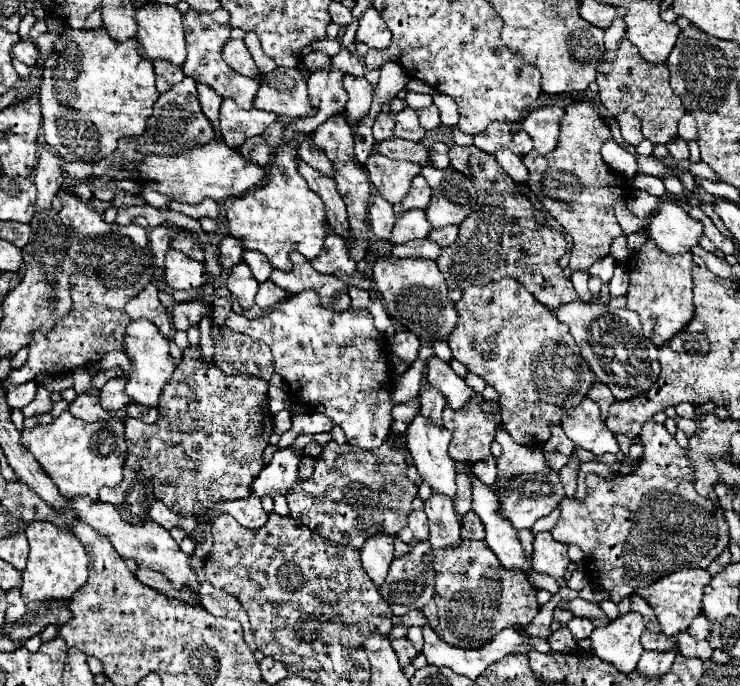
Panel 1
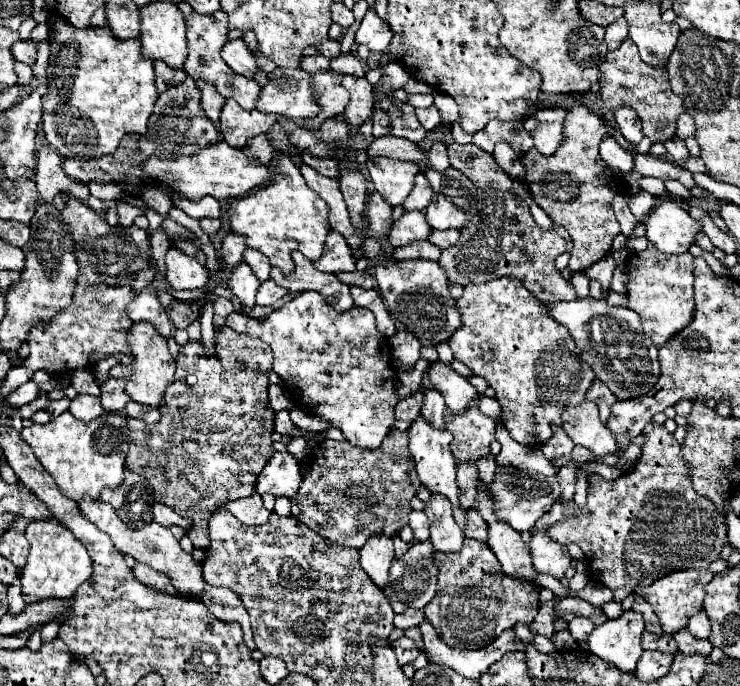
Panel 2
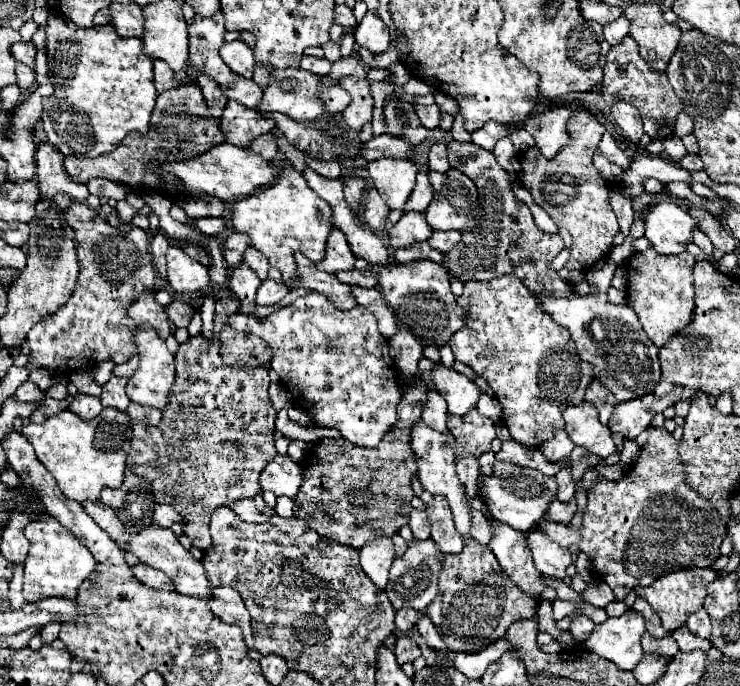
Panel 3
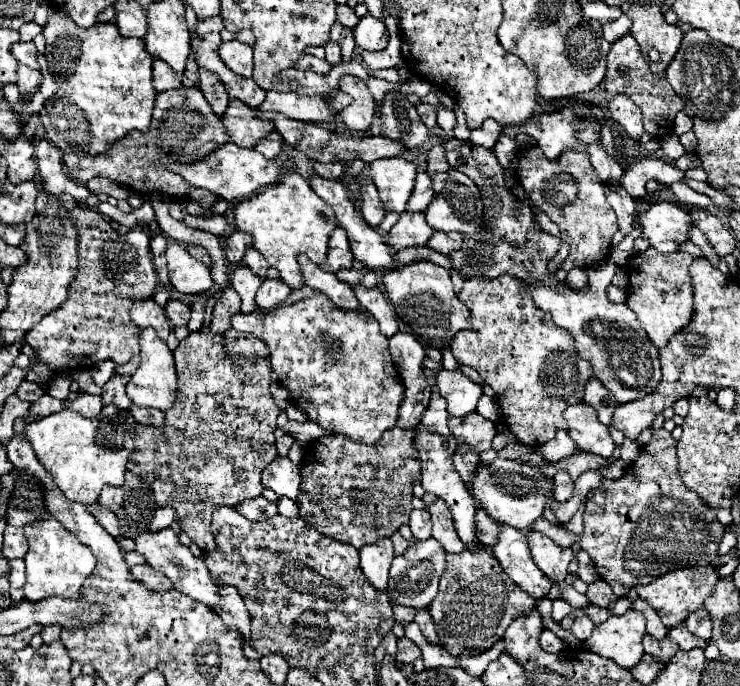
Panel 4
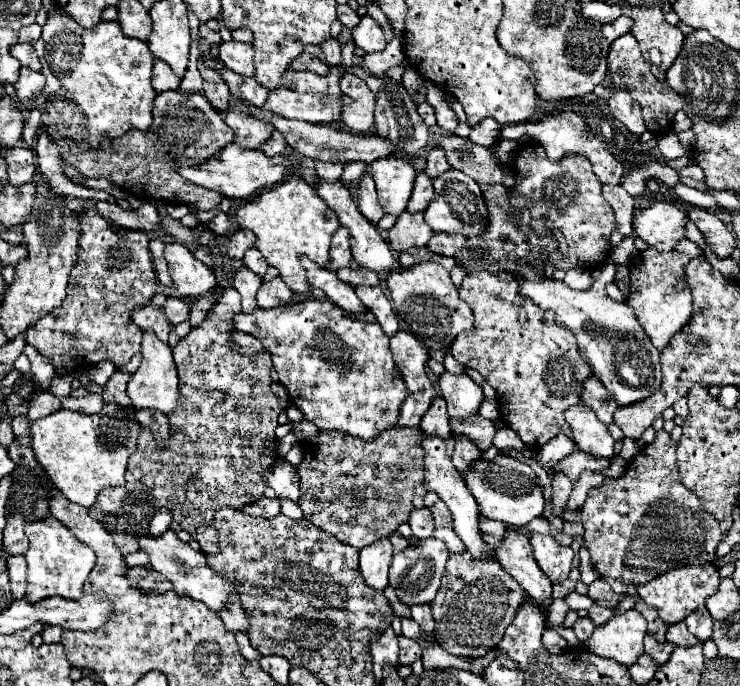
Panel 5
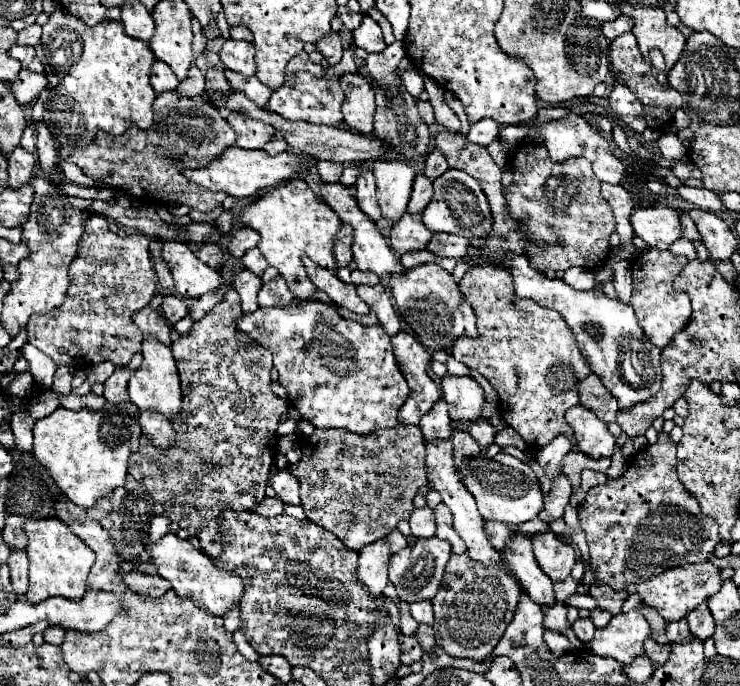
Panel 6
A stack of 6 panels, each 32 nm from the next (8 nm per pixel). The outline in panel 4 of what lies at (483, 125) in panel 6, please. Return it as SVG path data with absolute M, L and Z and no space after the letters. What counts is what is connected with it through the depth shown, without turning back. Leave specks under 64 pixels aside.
M486 120L480 128L472 130L472 136L470 136L470 142L478 144L478 146L484 146L488 150L494 148L496 140L504 134L504 126L496 124L496 120Z

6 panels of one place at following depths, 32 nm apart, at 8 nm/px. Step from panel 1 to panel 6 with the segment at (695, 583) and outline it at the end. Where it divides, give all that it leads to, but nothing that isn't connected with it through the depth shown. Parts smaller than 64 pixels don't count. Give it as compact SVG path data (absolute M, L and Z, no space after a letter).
M702 562L702 564L686 564L680 568L664 570L662 574L646 582L640 582L638 594L642 602L656 608L666 622L676 622L676 620L682 620L688 612L692 612L698 604L702 604L708 596L716 594L720 590L720 584L722 584L722 578L718 568L712 562Z

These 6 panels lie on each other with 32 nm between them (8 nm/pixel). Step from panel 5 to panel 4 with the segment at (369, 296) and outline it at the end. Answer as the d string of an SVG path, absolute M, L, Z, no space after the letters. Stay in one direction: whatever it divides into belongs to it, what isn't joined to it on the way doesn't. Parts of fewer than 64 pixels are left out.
M354 286L352 290L354 290L356 298L360 300L360 304L378 320L380 332L388 338L394 336L398 332L396 314L392 312L392 306L388 304L382 290L380 288L364 288L364 286Z

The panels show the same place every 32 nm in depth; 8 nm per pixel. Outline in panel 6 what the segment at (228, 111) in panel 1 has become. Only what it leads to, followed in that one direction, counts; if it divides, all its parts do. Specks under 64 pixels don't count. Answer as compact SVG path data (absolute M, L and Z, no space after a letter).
M230 112L226 116L226 122L234 128L236 132L236 146L240 148L264 148L268 140L274 136L274 128L270 124L264 124L260 120L252 120L244 114Z

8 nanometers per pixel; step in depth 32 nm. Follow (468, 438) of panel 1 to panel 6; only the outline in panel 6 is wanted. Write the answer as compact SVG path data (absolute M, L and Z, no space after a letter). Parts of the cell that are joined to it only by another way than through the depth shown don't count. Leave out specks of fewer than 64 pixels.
M480 418L480 420L472 422L472 424L452 422L452 428L470 434L482 448L488 448L488 446L494 442L494 434L496 434L496 430L492 428L492 424L490 424L486 418Z

